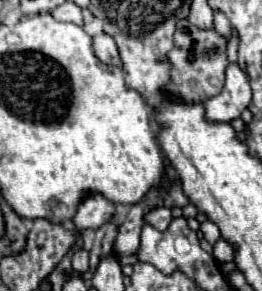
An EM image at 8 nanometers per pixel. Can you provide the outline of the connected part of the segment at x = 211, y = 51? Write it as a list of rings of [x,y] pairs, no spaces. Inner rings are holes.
[[[187,20],[177,22],[175,46],[169,52],[171,82],[169,82],[167,90],[185,102],[199,102],[199,100],[217,96],[223,88],[225,68],[229,64],[227,56],[225,56],[225,48],[227,48],[227,42],[215,30],[201,30]]]

